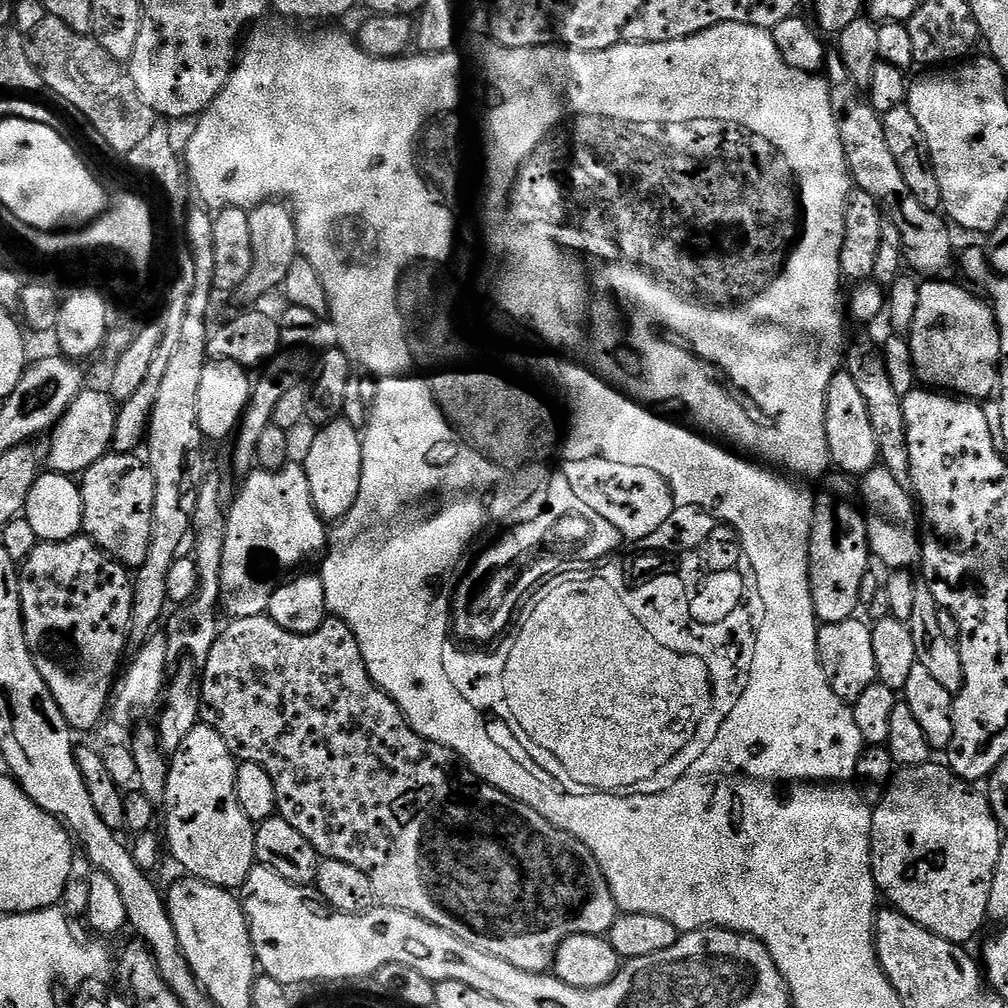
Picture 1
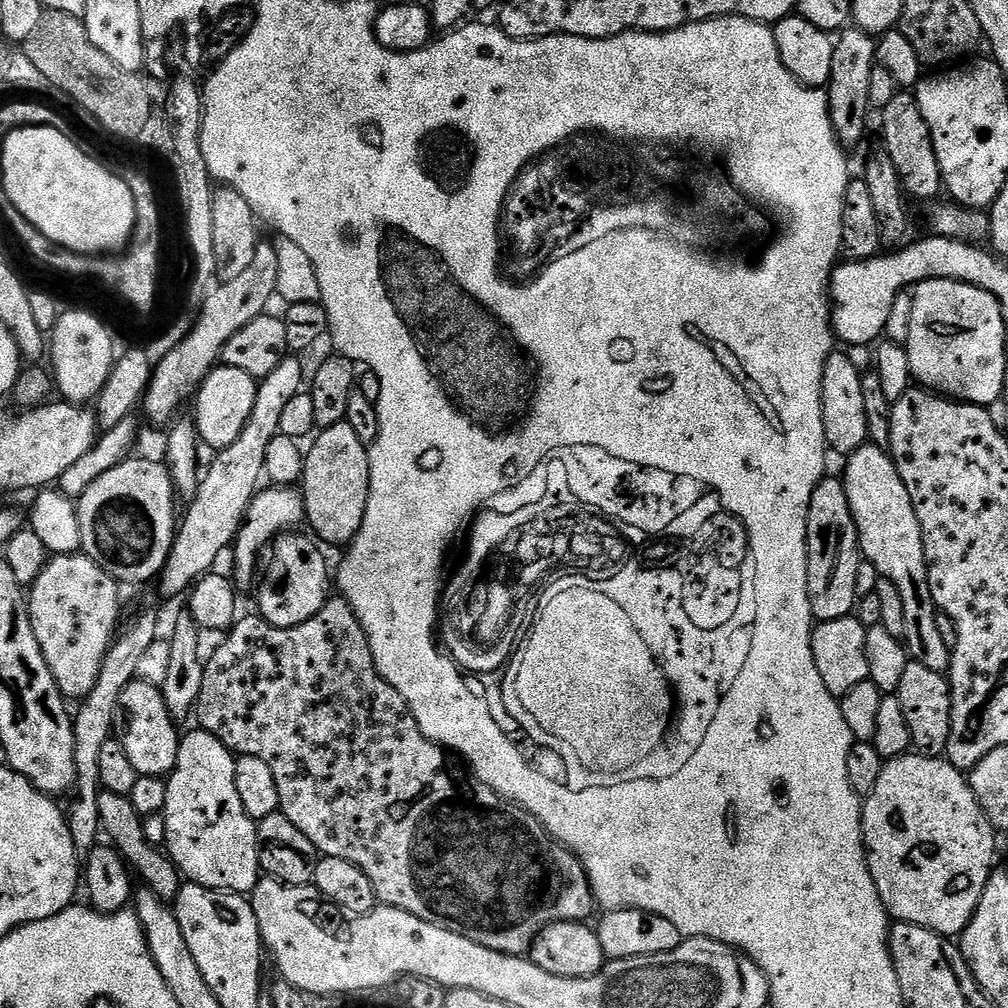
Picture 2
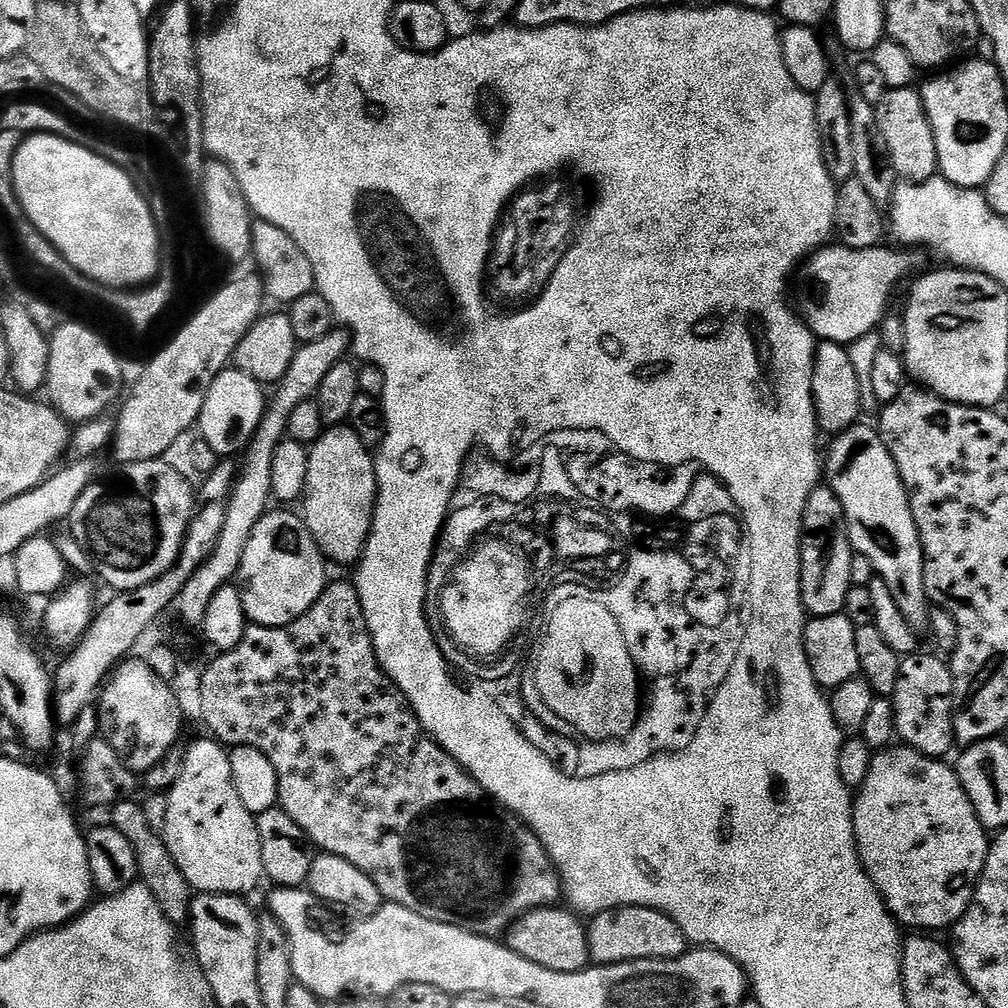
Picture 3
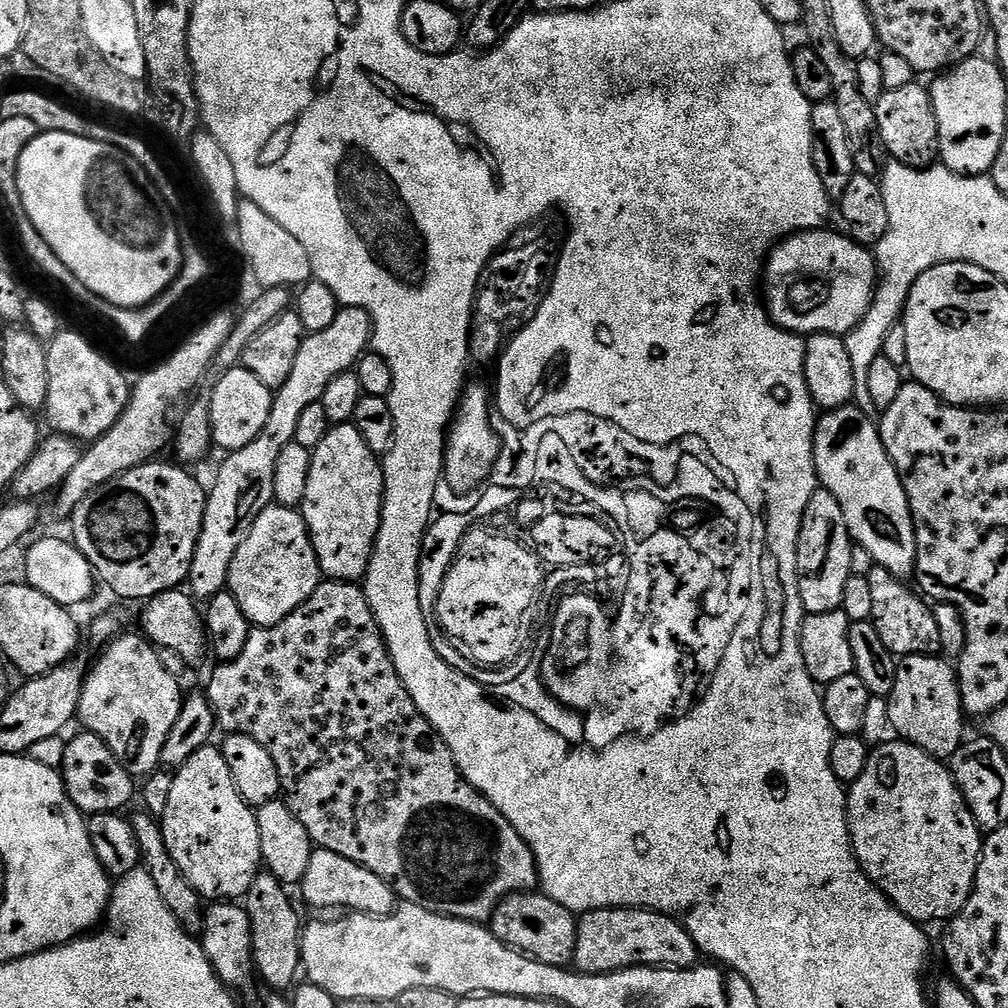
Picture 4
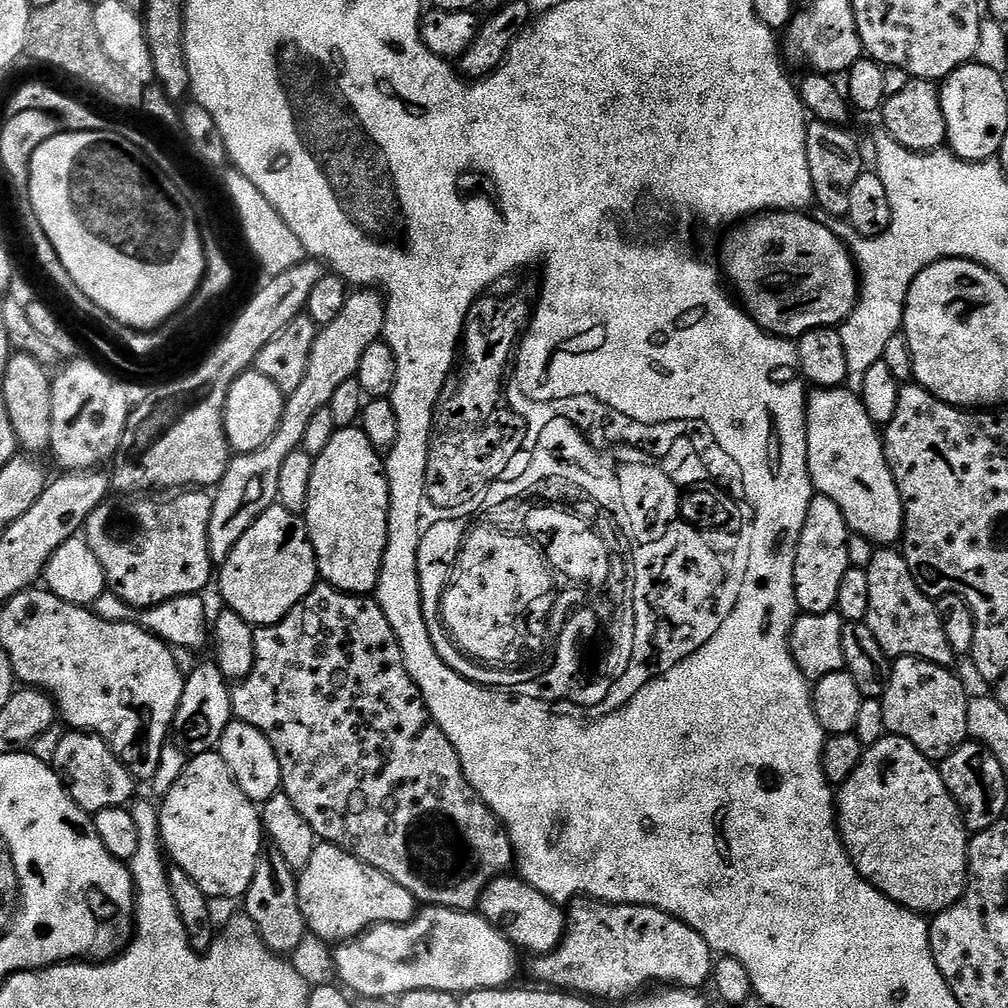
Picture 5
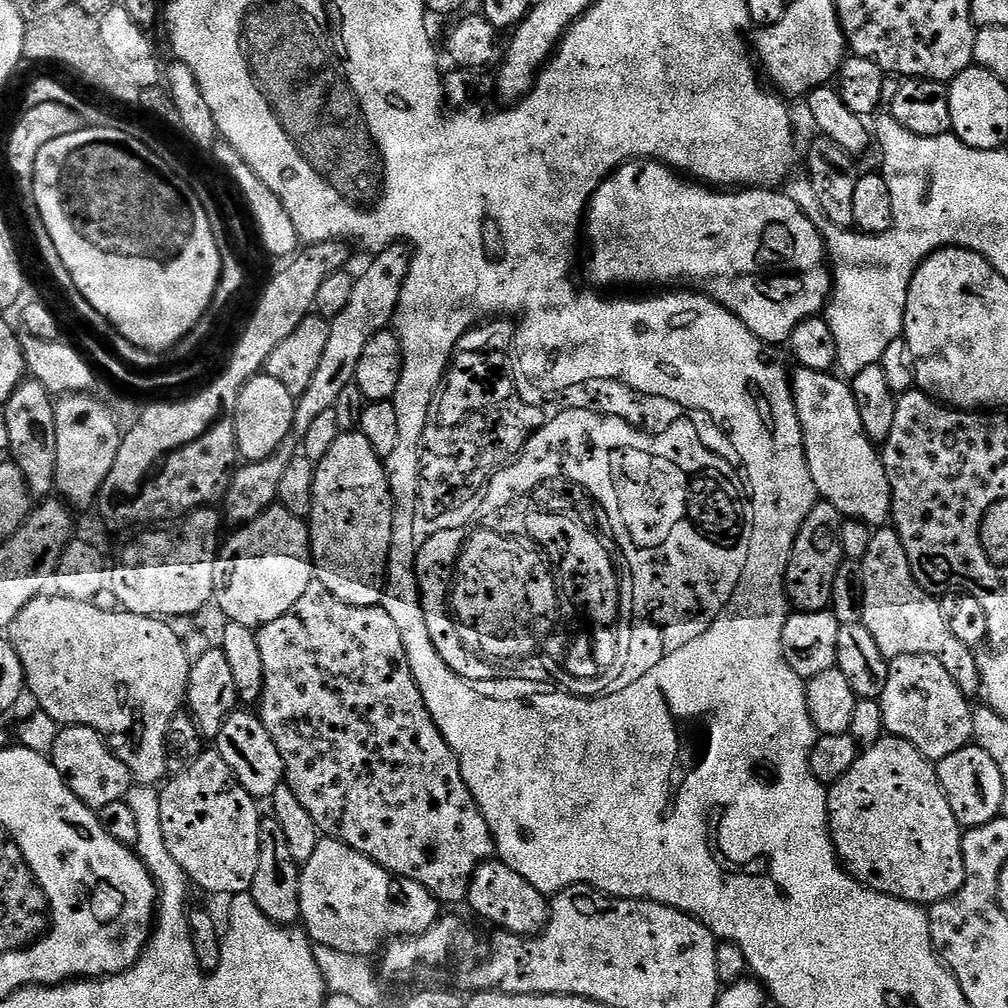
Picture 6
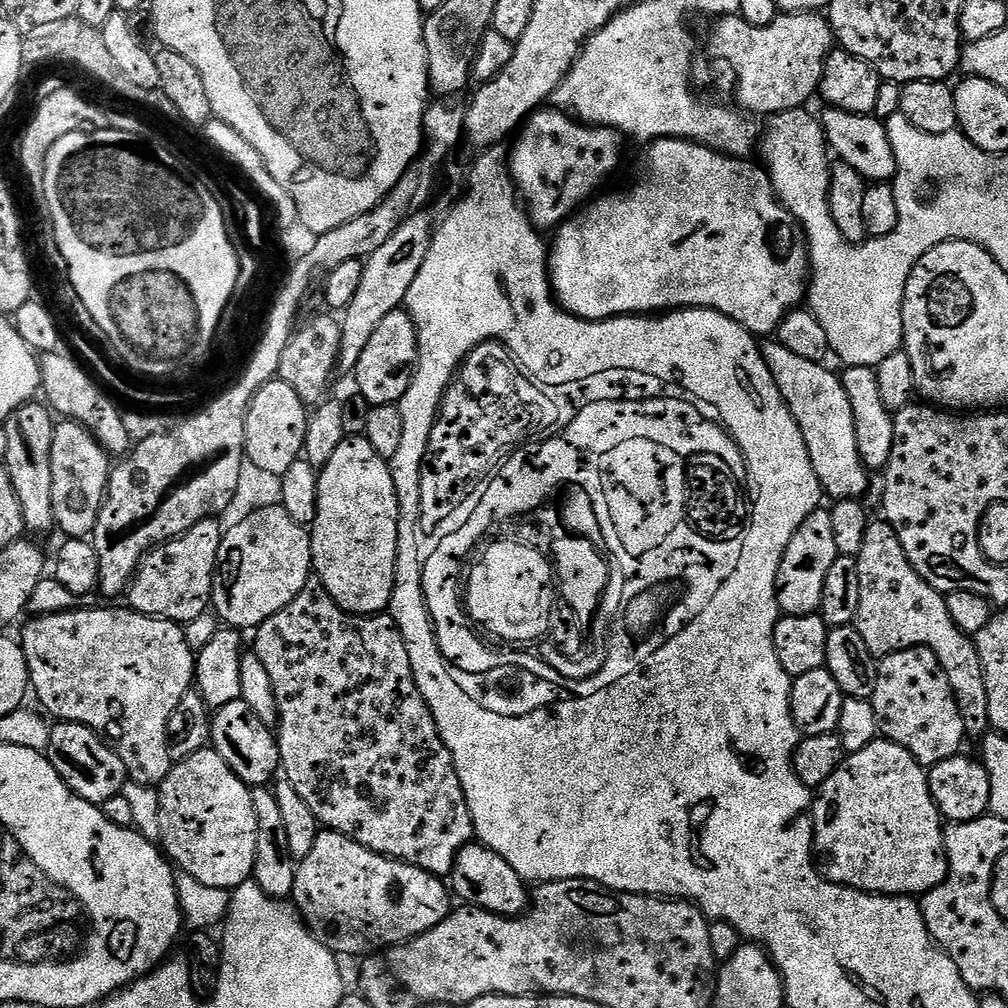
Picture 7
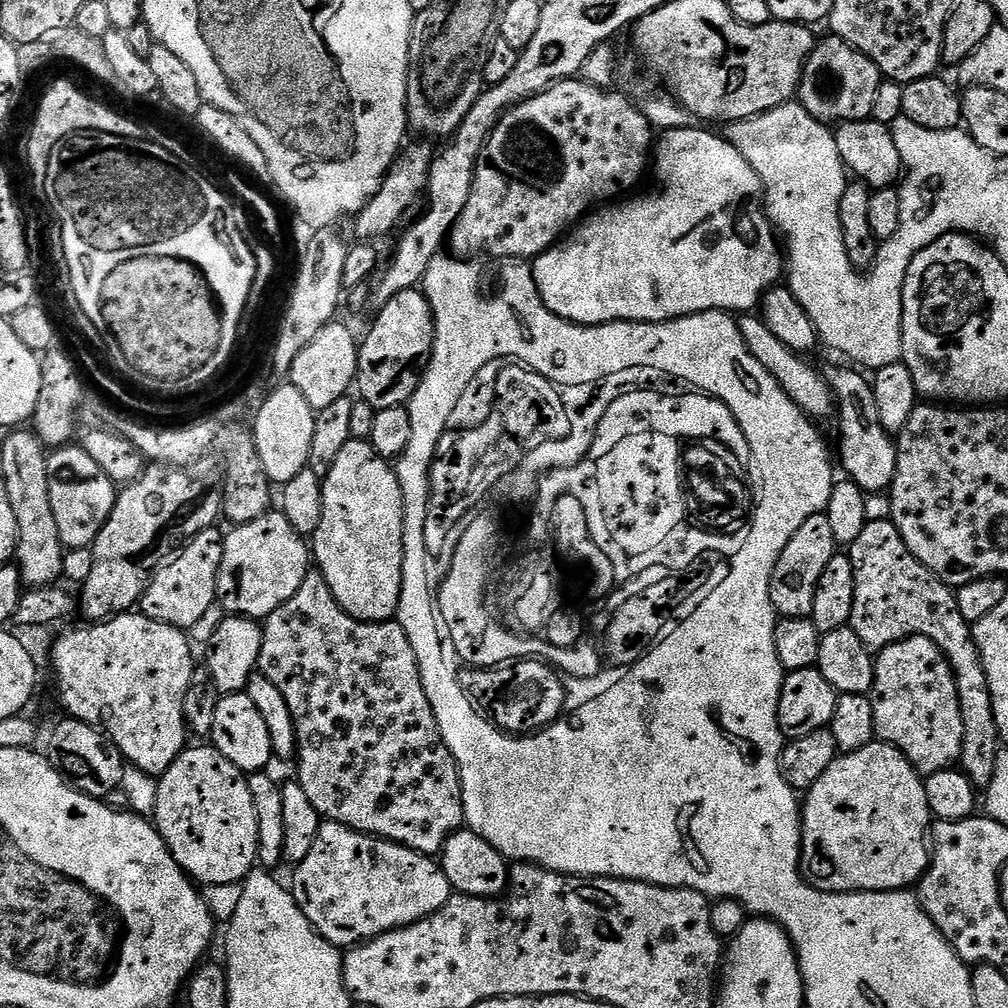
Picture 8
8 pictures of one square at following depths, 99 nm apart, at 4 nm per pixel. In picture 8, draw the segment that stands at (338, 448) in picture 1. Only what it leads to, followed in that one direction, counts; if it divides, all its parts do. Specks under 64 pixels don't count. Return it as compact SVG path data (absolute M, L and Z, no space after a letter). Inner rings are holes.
M348 440L328 476L323 477L322 522L311 537L315 567L326 578L334 598L356 620L388 622L400 611L404 577L404 495L395 467L384 460L367 440Z

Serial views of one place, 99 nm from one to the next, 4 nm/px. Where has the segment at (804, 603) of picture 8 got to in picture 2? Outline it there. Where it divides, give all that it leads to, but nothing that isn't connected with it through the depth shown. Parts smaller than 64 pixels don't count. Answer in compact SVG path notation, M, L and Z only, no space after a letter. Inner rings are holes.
M825 478L814 490L808 507L808 597L813 621L846 618L855 613L861 559L860 539L843 479Z

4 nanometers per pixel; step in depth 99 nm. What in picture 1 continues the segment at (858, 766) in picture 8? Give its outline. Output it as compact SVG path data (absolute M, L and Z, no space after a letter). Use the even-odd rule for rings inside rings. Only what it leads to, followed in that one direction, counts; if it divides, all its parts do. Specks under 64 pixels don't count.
M929 762L917 768L900 768L892 777L892 784L879 804L872 808L872 873L879 895L889 900L891 907L910 918L918 926L930 930L935 936L946 938L951 944L967 945L980 932L980 927L988 920L988 903L990 902L990 882L994 882L994 866L998 866L998 854L1002 829L988 805L987 795L975 792L971 783L957 778L951 768L943 763Z

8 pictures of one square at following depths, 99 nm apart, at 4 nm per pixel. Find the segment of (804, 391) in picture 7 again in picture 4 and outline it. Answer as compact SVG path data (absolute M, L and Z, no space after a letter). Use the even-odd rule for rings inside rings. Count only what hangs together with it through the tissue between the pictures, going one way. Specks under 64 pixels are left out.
M863 407L825 411L816 421L814 438L816 479L842 506L848 533L870 553L873 565L908 578L916 571L916 531L906 490L880 437L880 429Z

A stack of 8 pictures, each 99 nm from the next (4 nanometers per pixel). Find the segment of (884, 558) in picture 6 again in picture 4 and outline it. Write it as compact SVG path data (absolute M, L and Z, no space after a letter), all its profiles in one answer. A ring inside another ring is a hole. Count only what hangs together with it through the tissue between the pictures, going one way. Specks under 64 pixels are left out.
M876 566L867 576L874 610L872 625L878 630L886 650L899 658L902 656L931 656L940 652L938 638L938 622L934 622L934 614L927 599L921 598L915 591L907 588L901 577L890 574L890 570Z

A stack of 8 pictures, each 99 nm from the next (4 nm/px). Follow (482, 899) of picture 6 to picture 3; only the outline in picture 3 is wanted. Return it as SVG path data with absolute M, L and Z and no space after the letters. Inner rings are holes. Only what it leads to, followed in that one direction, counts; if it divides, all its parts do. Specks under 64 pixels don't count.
M536 908L527 912L508 929L506 947L530 962L538 962L538 966L546 966L546 970L577 972L589 967L588 934L585 925L580 925L581 921L571 911L561 908Z

